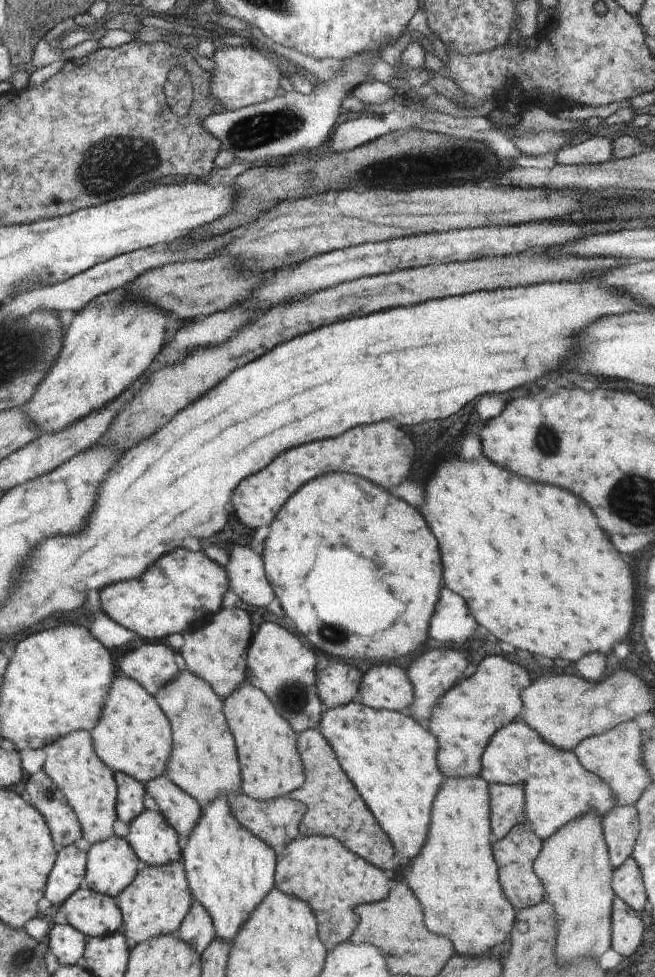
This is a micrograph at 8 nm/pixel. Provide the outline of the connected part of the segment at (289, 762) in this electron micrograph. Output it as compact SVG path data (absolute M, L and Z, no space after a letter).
M247 680L242 682L224 700L224 716L238 751L242 793L262 801L281 799L306 782L306 769L297 749L298 735L262 690Z

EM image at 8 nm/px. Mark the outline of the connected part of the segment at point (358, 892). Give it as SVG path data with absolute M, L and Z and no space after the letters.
M297 835L290 844L276 848L277 862L275 868L274 884L278 890L304 900L312 909L316 917L320 940L327 951L334 950L337 944L348 941L355 926L359 924L359 917L355 908L359 905L378 903L389 896L392 882L382 870L355 856L342 842L335 838L322 836L302 837Z

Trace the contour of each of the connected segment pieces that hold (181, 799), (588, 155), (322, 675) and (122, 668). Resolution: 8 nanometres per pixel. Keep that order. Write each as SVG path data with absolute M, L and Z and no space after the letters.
M164 775L150 780L145 788L156 800L159 811L164 815L168 824L178 833L180 840L186 844L192 828L198 824L198 820L202 816L201 806Z
M593 137L575 146L561 148L556 158L558 165L600 164L614 159L612 141L607 137Z
M322 658L316 663L316 686L325 708L345 705L358 699L362 672L352 665Z
M140 644L118 658L118 672L133 677L153 697L164 684L178 676L181 667L178 654L165 644Z

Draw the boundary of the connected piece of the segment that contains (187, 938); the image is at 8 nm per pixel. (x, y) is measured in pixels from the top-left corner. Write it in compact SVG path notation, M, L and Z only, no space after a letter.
M195 900L176 932L184 942L188 942L200 955L216 938L212 918Z

